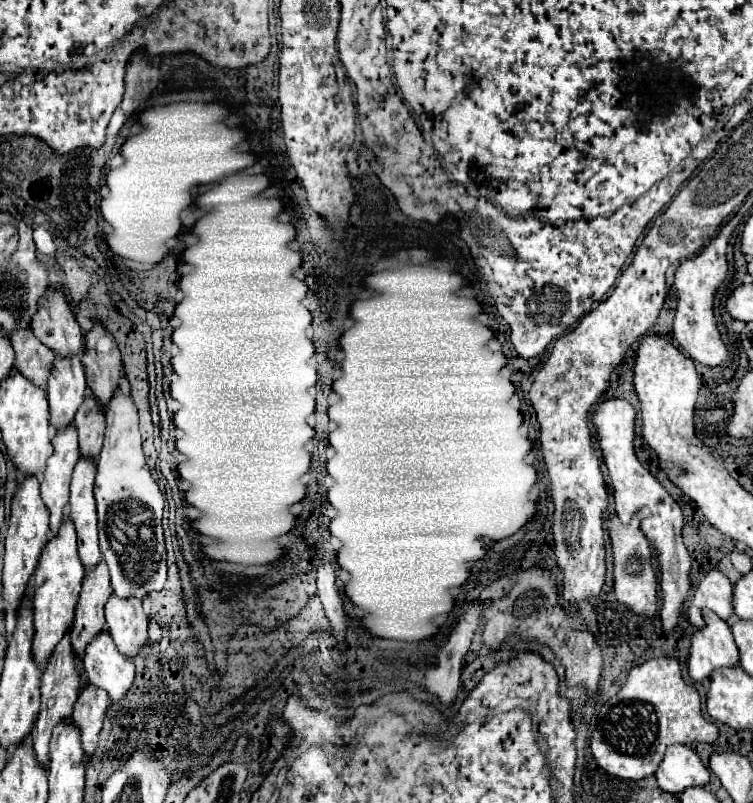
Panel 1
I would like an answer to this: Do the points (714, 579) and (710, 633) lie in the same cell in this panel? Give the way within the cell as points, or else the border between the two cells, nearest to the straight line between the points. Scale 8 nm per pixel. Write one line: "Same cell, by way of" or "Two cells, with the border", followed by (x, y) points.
Two cells, with the border (697, 628), (702, 628), (705, 625), (702, 615), (703, 608), (714, 611), (716, 615), (720, 616), (720, 619), (728, 622)

